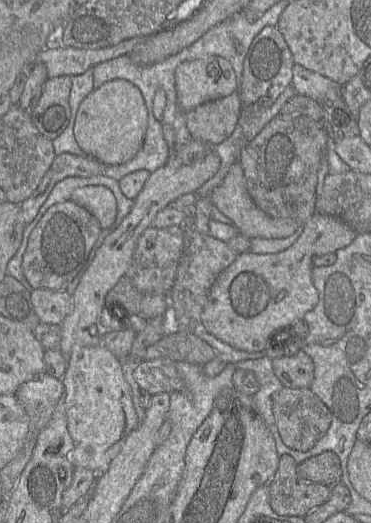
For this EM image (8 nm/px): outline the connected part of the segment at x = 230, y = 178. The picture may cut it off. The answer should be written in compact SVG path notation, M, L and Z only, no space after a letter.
M235 162L229 169L219 186L210 195L213 206L228 217L238 232L252 239L256 237L266 239L280 239L292 235L299 224L291 219L277 219L263 212L252 200L248 193L244 171L239 162Z

